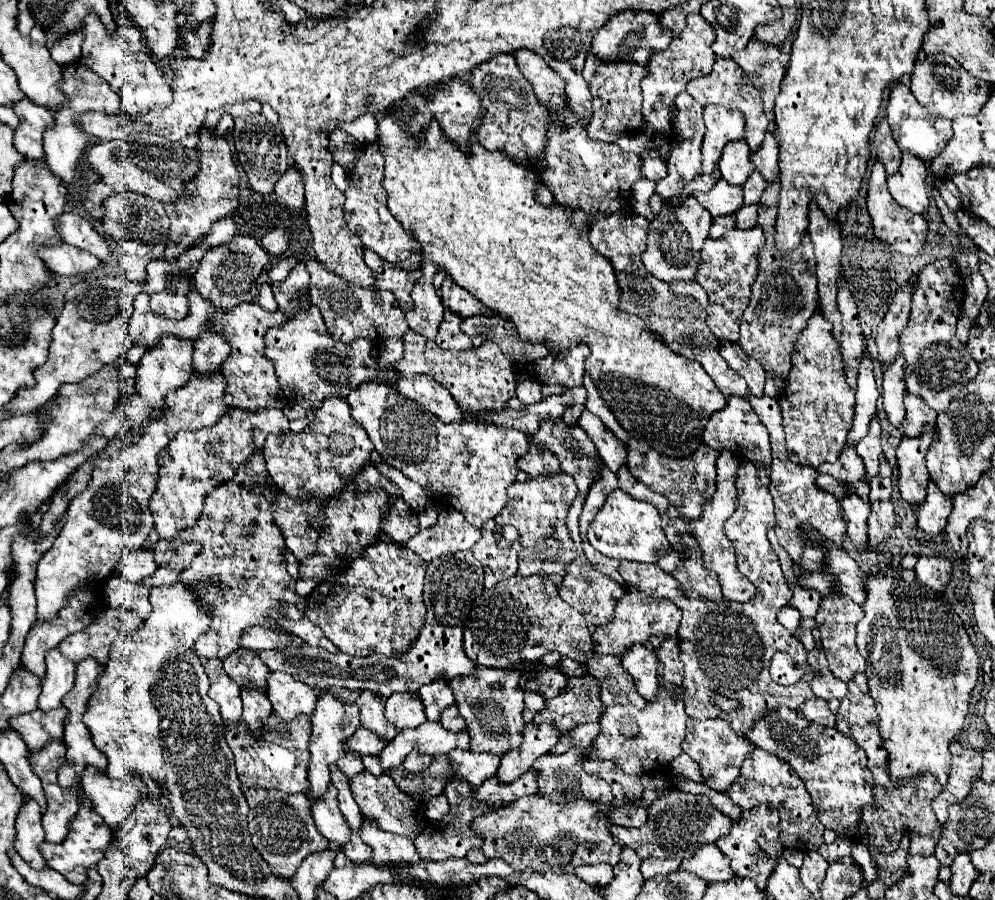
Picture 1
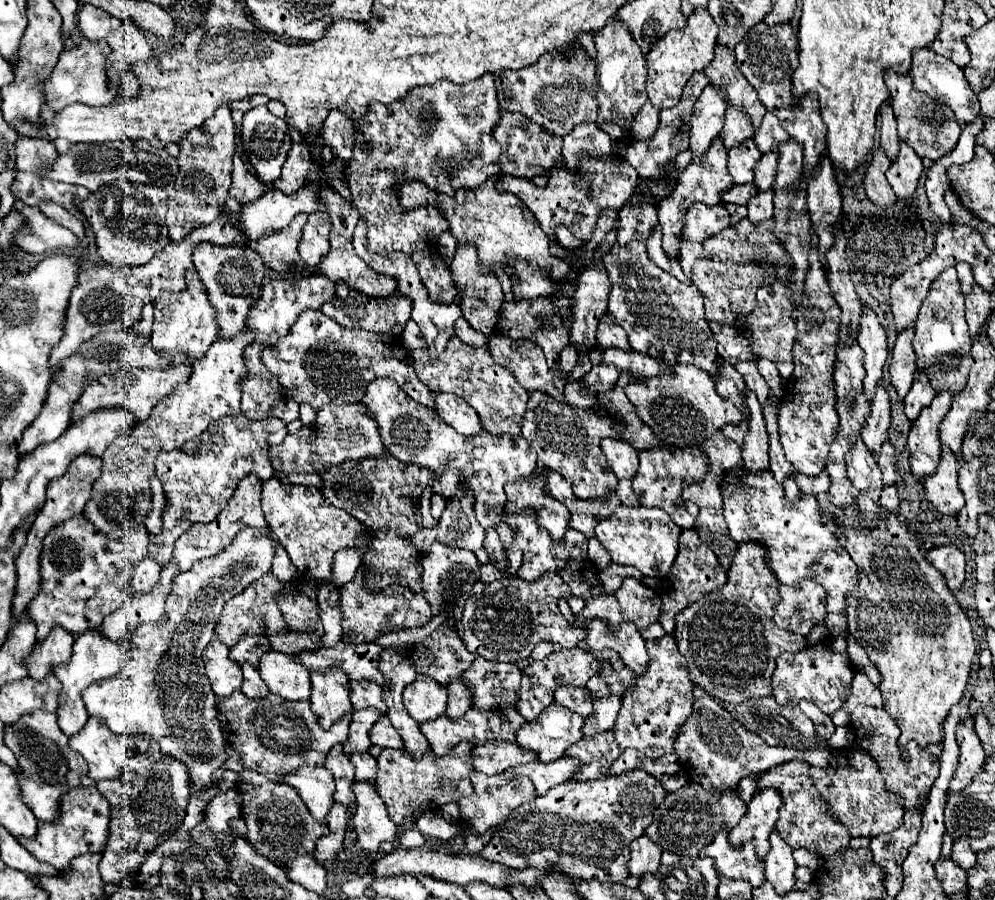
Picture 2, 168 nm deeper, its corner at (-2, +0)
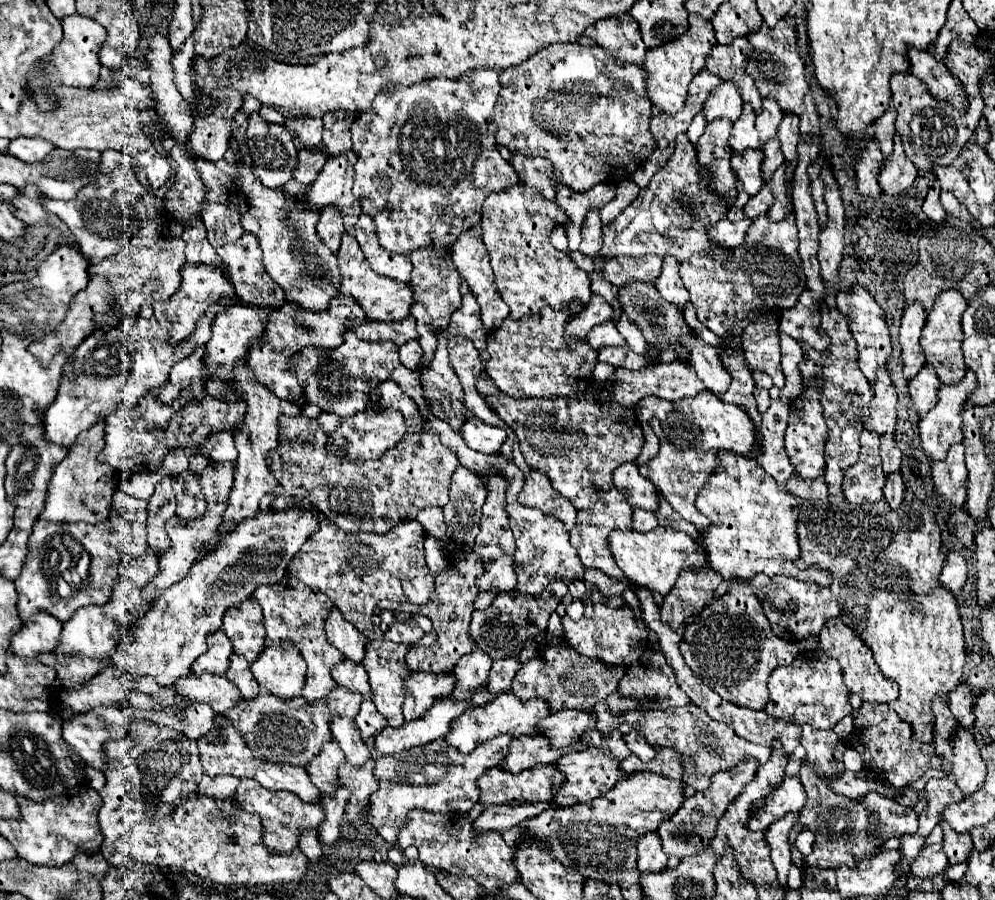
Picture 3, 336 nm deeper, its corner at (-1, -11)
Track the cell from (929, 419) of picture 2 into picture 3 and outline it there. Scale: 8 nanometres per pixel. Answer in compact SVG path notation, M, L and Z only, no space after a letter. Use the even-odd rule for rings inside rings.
M966 371L966 377L958 385L942 385L938 391L936 407L930 409L928 415L920 419L920 423L918 423L920 443L922 443L922 449L930 461L946 459L948 447L954 443L962 443L962 415L960 413L962 413L964 399L974 391L974 387L976 387L976 377L970 371Z

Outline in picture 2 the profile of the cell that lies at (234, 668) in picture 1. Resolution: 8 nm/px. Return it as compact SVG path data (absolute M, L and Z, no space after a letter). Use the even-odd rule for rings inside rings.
M241 636L237 644L231 646L231 660L235 660L237 664L249 662L255 668L259 666L259 658L269 650L269 640L267 636Z

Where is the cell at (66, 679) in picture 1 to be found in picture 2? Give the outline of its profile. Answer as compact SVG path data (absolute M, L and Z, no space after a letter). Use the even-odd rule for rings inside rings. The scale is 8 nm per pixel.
M51 628L51 636L37 640L31 656L27 656L27 670L31 678L43 680L49 672L53 672L55 664L63 664L71 658L71 646L75 638L63 628Z

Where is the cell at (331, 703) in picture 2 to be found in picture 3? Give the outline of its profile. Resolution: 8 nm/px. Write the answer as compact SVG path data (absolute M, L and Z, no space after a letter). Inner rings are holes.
M286 575L274 587L258 587L254 597L264 611L266 645L272 647L272 645L280 645L282 641L290 641L298 647L300 655L304 657L304 661L308 665L306 685L302 689L302 697L308 703L314 703L314 701L328 697L336 687L336 683L330 675L330 669L334 665L342 663L342 659L346 659L336 647L332 647L328 643L326 633L324 633L324 621L326 621L328 611L332 607L330 599L326 599L326 595L322 595L320 591L306 587L304 583L298 583L298 579L290 579L290 575Z

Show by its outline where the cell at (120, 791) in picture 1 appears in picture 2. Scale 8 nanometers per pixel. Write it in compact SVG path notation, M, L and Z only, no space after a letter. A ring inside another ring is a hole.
M89 716L85 726L71 736L69 744L87 760L93 780L119 778L135 748L131 736L115 736L99 716Z

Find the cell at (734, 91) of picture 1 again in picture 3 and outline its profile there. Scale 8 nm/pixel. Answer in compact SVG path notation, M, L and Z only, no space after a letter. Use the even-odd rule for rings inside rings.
M734 39L730 45L714 45L710 59L706 61L706 69L712 75L718 75L722 81L730 81L740 89L744 103L750 103L754 113L762 111L762 97L754 87L750 75L742 71L746 67L746 53L750 51L750 43L746 39Z

